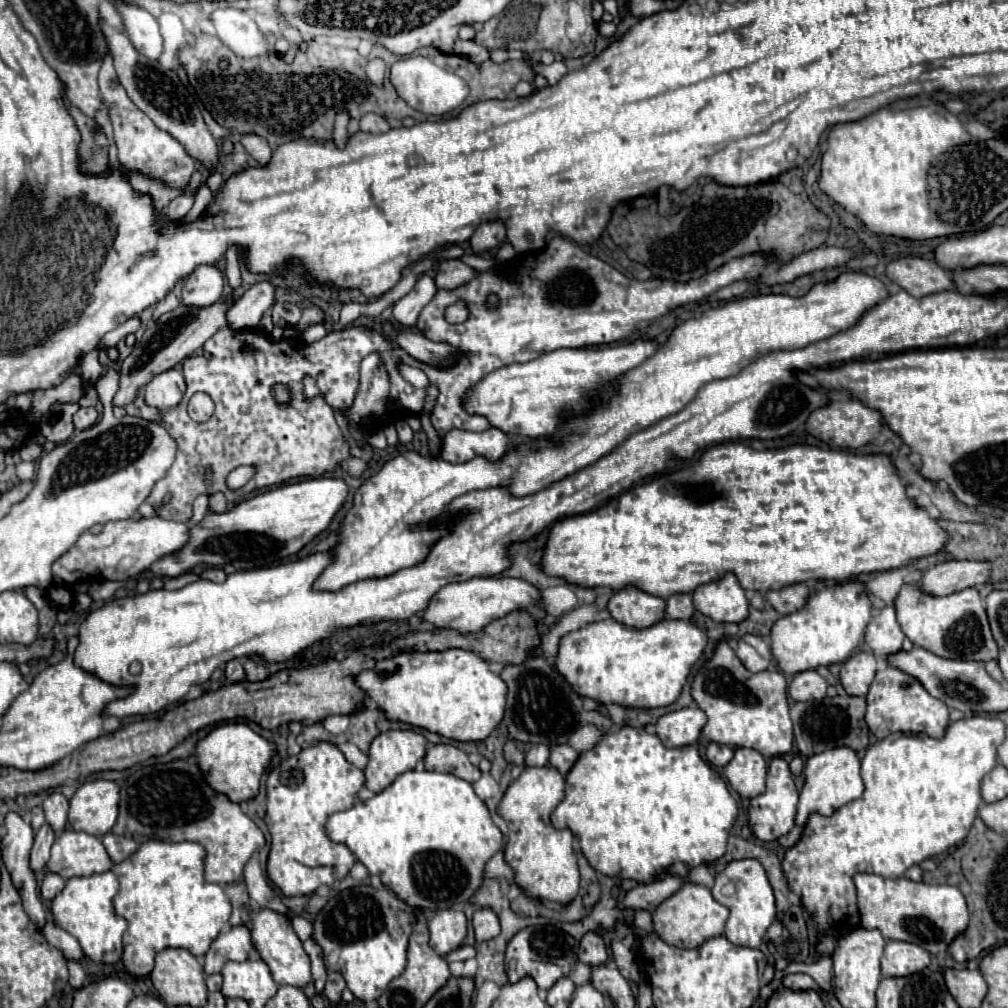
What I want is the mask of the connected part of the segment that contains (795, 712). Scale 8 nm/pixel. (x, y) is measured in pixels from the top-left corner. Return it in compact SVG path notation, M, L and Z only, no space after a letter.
M835 695L825 697L823 701L807 701L807 703L793 703L791 707L791 721L795 731L795 743L801 755L811 757L825 749L833 747L849 747L853 751L861 751L869 743L869 729L865 723L865 697L851 697L851 695Z

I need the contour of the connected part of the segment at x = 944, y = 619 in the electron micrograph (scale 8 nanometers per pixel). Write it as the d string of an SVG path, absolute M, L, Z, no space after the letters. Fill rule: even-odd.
M905 583L895 599L895 609L901 631L917 647L923 647L945 659L965 659L983 663L997 659L997 643L987 623L985 603L973 587L963 589L959 593L951 593L947 597L935 597L923 593L917 585Z

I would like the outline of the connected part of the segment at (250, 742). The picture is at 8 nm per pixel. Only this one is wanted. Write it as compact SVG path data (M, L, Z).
M225 723L209 731L207 737L197 741L193 755L205 775L205 781L219 793L225 793L233 803L249 801L259 793L259 781L265 767L271 761L275 747L261 735L257 735L251 727L243 723Z

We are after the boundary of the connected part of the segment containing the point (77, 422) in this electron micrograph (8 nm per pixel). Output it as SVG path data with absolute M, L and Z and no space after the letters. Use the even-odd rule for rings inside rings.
M87 407L87 409L79 409L77 415L73 415L73 425L77 431L83 431L87 427L91 427L97 421L97 411L95 407Z

